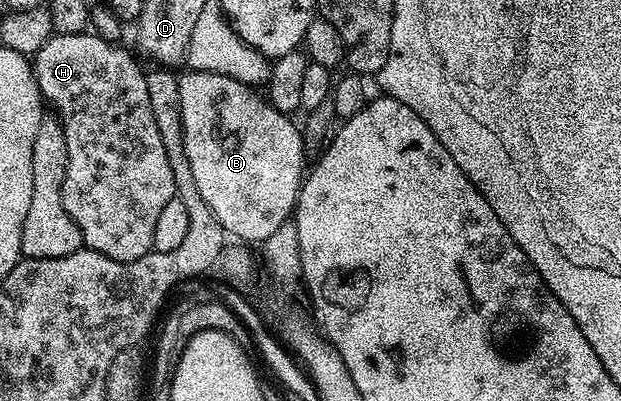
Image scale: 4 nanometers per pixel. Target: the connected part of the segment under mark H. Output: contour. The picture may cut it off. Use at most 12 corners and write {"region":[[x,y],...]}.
{"region":[[93,32],[33,55],[64,208],[131,262],[175,198],[146,70]]}

